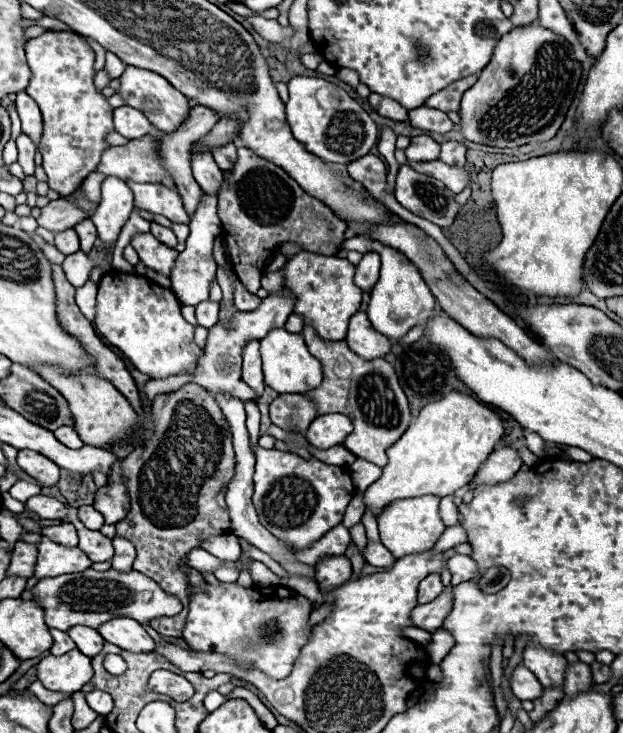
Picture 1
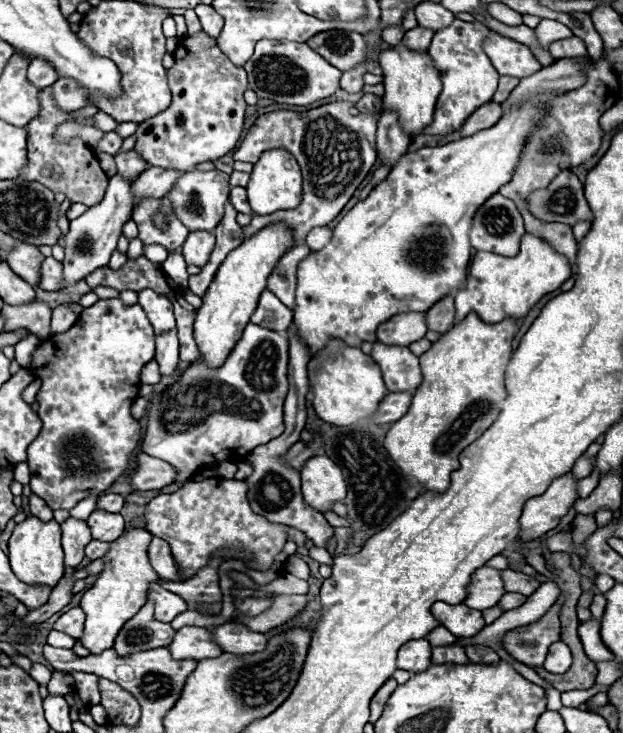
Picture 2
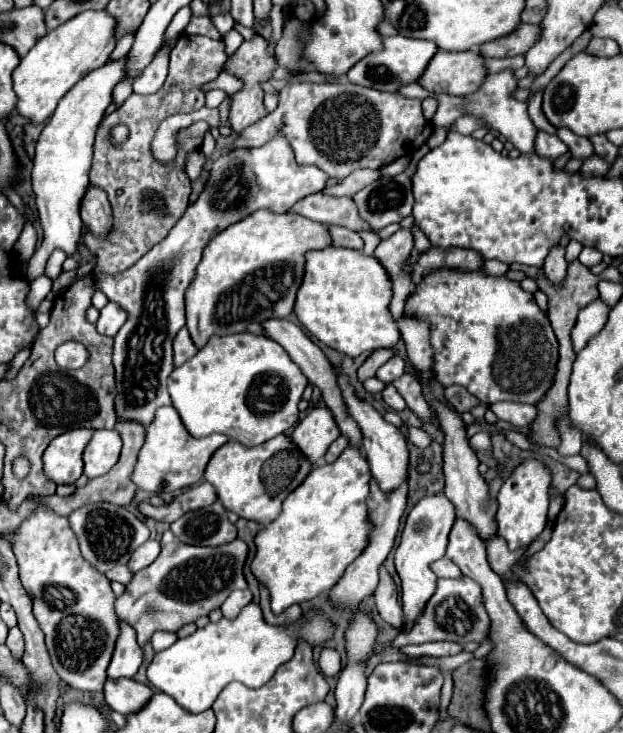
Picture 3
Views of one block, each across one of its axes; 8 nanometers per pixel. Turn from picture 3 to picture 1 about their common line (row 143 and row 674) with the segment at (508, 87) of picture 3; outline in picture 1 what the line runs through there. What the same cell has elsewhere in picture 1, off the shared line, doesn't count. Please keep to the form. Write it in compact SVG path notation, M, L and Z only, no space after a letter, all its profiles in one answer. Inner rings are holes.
M520 664L512 670L510 682L512 682L512 692L518 700L534 700L540 696L542 684L524 664Z

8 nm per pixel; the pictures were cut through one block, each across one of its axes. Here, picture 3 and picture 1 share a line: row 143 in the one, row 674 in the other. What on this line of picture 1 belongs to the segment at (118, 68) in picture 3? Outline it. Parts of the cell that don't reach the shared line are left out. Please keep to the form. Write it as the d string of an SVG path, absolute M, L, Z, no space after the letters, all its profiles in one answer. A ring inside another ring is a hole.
M76 648L62 656L50 654L38 664L38 680L52 692L78 692L92 676L90 658Z

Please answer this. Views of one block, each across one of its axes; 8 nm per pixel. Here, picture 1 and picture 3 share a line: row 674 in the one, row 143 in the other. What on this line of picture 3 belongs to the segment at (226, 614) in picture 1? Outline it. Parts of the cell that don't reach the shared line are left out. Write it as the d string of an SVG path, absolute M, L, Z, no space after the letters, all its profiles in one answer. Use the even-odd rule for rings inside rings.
M278 134L272 142L264 144L262 148L236 148L230 154L222 154L218 160L212 162L210 180L200 194L200 198L188 206L188 212L184 218L172 228L172 232L158 242L150 252L146 252L132 268L126 272L120 272L116 276L96 276L90 274L96 280L96 288L102 290L108 300L118 302L126 312L128 320L118 330L118 336L114 338L114 368L116 368L116 412L122 420L140 420L144 426L152 422L152 416L156 408L170 404L170 394L166 388L166 380L172 372L172 340L176 332L186 324L184 320L184 292L188 290L188 284L192 282L192 276L196 274L196 266L200 264L202 250L216 236L216 232L224 230L228 224L234 224L236 220L242 220L244 216L266 208L270 212L286 212L296 204L300 198L306 198L310 194L322 192L326 186L328 176L320 172L316 166L300 166L294 160L294 152L288 142L284 142L284 136Z

